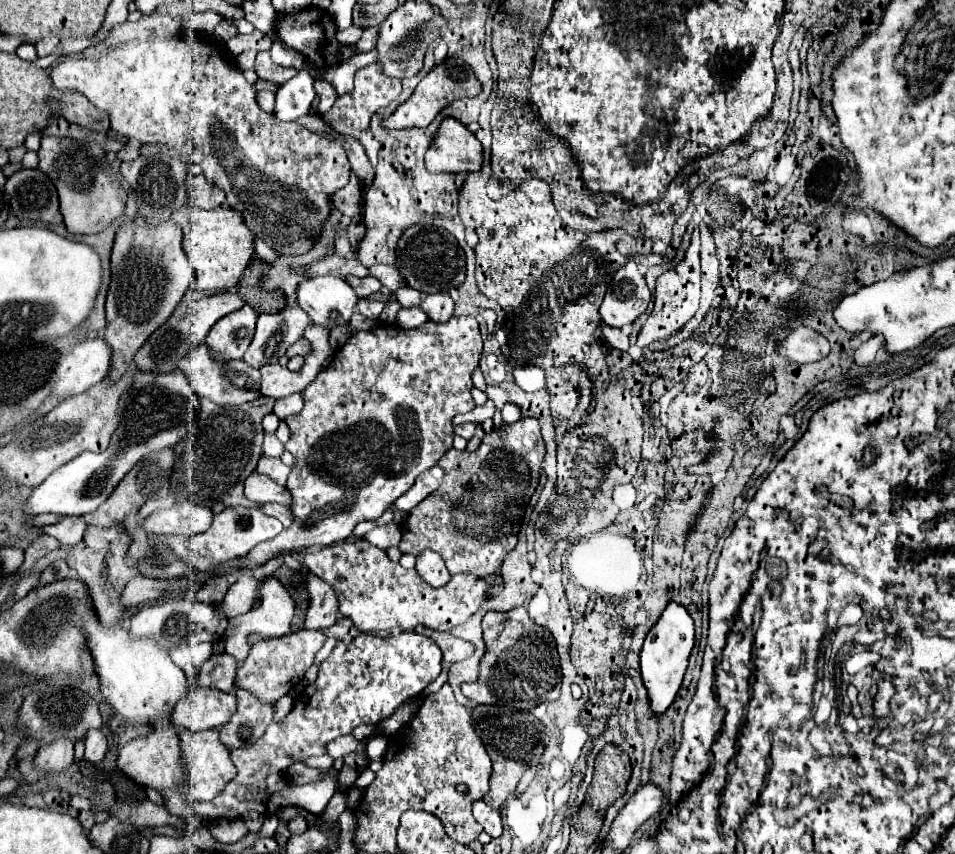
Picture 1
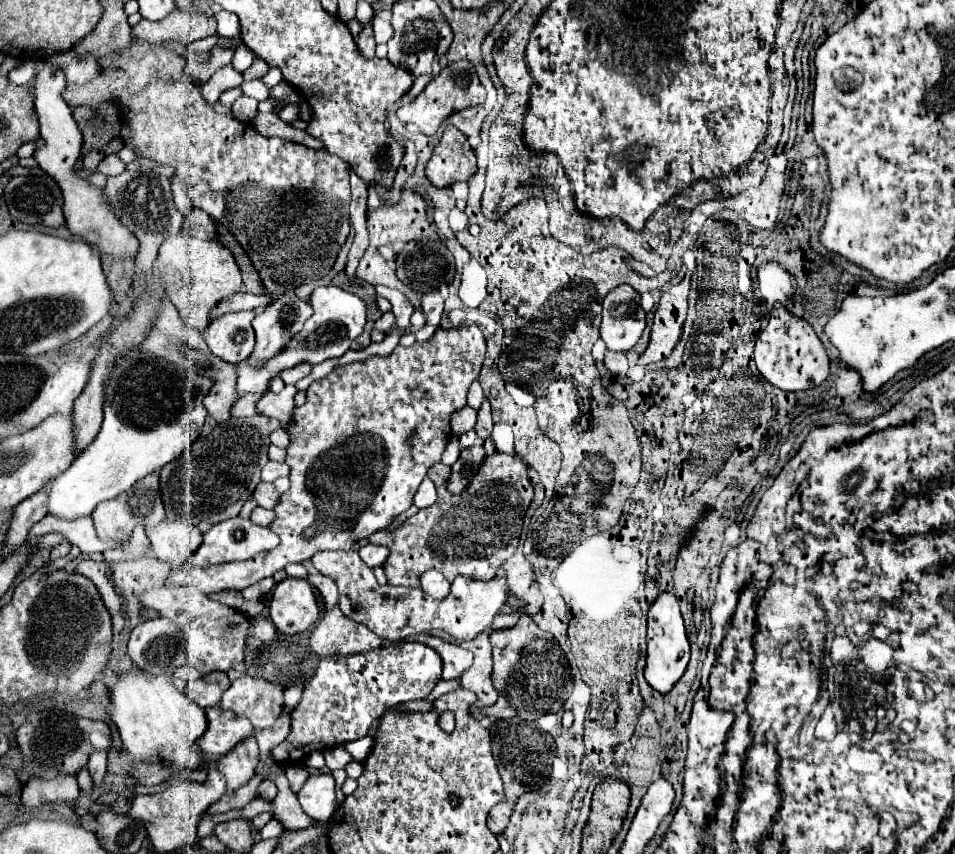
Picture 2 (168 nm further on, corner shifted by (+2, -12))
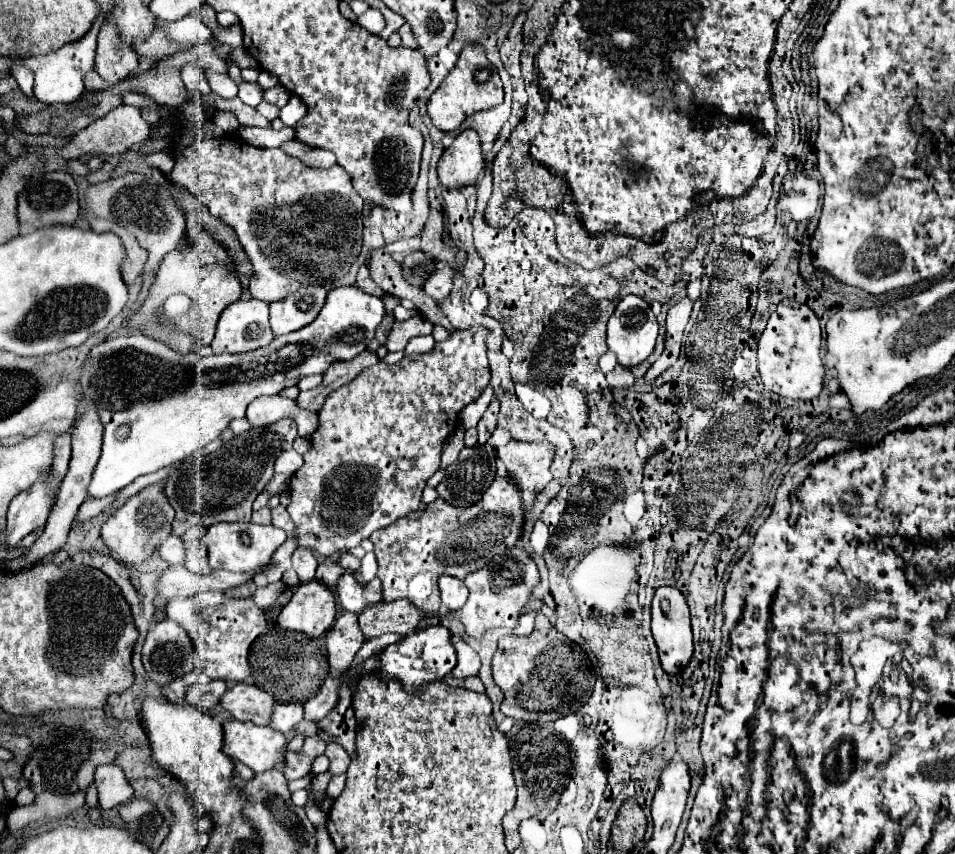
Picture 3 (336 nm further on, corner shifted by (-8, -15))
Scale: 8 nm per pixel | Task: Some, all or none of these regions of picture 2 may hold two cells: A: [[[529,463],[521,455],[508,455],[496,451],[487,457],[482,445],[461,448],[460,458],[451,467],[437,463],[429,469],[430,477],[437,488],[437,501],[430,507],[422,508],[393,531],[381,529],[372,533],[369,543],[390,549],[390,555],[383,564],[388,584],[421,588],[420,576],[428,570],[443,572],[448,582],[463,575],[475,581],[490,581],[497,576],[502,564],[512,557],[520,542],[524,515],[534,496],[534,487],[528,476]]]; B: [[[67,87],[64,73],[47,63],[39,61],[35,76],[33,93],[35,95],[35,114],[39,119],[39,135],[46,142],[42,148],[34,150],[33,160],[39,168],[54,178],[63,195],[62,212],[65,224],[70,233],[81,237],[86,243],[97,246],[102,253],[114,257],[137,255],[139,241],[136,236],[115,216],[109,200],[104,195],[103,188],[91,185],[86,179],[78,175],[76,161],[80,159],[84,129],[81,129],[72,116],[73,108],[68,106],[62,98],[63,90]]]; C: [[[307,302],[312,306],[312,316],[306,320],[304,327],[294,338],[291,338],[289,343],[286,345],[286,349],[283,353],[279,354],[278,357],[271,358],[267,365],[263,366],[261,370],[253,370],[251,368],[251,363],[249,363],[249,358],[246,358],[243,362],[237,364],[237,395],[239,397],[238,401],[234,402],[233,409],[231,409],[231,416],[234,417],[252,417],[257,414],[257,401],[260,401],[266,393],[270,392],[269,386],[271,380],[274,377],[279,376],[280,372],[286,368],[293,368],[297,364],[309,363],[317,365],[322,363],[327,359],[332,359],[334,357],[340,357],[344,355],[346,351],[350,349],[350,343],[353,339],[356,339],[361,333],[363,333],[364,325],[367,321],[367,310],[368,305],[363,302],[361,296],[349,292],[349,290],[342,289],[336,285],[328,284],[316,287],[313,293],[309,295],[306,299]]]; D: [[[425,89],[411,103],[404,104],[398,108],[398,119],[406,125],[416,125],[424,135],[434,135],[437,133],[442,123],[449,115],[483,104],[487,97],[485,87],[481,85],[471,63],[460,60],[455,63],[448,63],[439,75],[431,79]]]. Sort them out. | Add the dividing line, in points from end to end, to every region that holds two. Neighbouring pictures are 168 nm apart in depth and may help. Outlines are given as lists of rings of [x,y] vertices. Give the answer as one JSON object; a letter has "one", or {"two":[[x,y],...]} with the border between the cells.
{"A":{"two":[[486,455],[469,483],[455,494],[446,487],[451,467]]},"B":"one","C":{"two":[[268,390],[246,392],[239,398]]},"D":"one"}

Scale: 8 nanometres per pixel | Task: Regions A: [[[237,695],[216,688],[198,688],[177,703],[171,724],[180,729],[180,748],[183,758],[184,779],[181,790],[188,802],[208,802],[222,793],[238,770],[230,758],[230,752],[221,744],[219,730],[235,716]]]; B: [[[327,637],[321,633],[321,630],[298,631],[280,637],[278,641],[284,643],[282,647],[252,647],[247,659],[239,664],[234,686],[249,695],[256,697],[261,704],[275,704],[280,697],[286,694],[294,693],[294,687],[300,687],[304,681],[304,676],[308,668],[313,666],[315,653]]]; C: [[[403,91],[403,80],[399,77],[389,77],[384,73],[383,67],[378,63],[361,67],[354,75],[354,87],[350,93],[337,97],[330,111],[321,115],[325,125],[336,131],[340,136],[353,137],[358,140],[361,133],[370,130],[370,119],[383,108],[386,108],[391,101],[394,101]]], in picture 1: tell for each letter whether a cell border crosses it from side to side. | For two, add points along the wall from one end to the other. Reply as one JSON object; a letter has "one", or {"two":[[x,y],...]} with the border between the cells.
{"A":{"two":[[180,729],[185,727],[190,731],[217,731]]},"B":"one","C":"one"}

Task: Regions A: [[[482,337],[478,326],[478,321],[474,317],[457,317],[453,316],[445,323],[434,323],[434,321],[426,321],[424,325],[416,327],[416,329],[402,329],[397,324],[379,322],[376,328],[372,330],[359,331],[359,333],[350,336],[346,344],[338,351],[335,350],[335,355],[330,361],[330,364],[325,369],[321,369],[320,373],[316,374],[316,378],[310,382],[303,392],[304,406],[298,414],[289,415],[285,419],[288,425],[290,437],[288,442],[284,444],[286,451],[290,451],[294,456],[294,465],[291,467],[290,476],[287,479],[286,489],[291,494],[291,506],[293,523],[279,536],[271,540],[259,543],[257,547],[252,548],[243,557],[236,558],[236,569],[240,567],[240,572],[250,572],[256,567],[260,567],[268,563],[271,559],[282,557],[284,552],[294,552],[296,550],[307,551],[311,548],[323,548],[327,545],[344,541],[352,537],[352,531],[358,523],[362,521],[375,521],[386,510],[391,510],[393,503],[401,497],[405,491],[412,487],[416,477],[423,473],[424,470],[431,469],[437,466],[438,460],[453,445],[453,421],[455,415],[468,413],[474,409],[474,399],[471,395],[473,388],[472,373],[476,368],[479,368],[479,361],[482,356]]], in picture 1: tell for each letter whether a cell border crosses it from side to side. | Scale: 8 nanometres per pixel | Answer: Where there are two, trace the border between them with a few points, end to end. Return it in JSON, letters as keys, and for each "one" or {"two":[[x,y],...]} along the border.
{"A":"one"}

